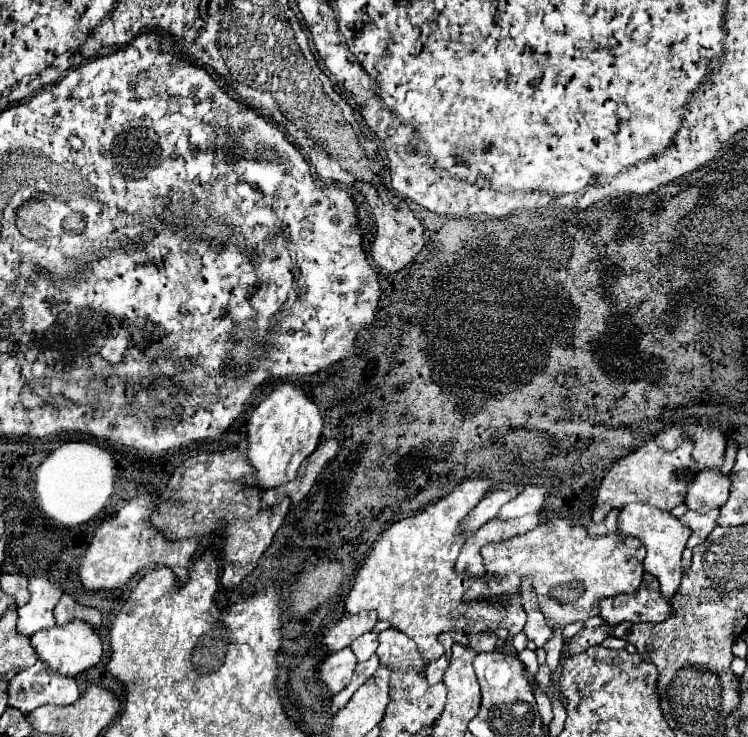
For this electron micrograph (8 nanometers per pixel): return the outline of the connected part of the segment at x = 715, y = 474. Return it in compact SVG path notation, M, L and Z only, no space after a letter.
M701 470L697 472L697 480L689 484L687 492L687 508L697 512L707 512L711 508L719 508L725 504L731 488L731 474L723 474L721 470Z

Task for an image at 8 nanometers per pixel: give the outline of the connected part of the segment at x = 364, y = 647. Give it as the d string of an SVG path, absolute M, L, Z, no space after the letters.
M371 630L371 632L359 636L359 638L355 638L355 640L351 642L351 650L357 654L357 660L359 660L359 662L369 660L371 654L377 650L377 634L379 634L379 632Z

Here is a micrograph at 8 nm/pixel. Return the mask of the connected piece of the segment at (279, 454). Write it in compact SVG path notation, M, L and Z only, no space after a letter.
M283 382L277 384L271 394L253 410L249 424L247 424L247 436L249 436L249 464L257 470L255 478L247 476L245 484L253 486L257 484L259 488L267 490L267 488L275 488L281 486L283 482L293 480L293 476L297 474L297 468L301 466L301 462L317 448L319 438L321 438L321 430L323 430L323 418L321 418L321 410L319 406L313 402L313 398L299 386Z

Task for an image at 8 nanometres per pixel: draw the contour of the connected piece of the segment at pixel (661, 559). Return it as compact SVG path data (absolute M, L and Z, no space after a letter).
M627 504L619 514L619 532L633 534L645 544L647 556L643 560L643 568L645 568L645 572L657 576L657 580L661 584L661 594L671 600L679 588L679 580L681 580L681 572L683 572L681 552L685 550L687 538L691 536L691 528L687 524L683 524L679 518L675 518L671 512L659 510L651 504Z

